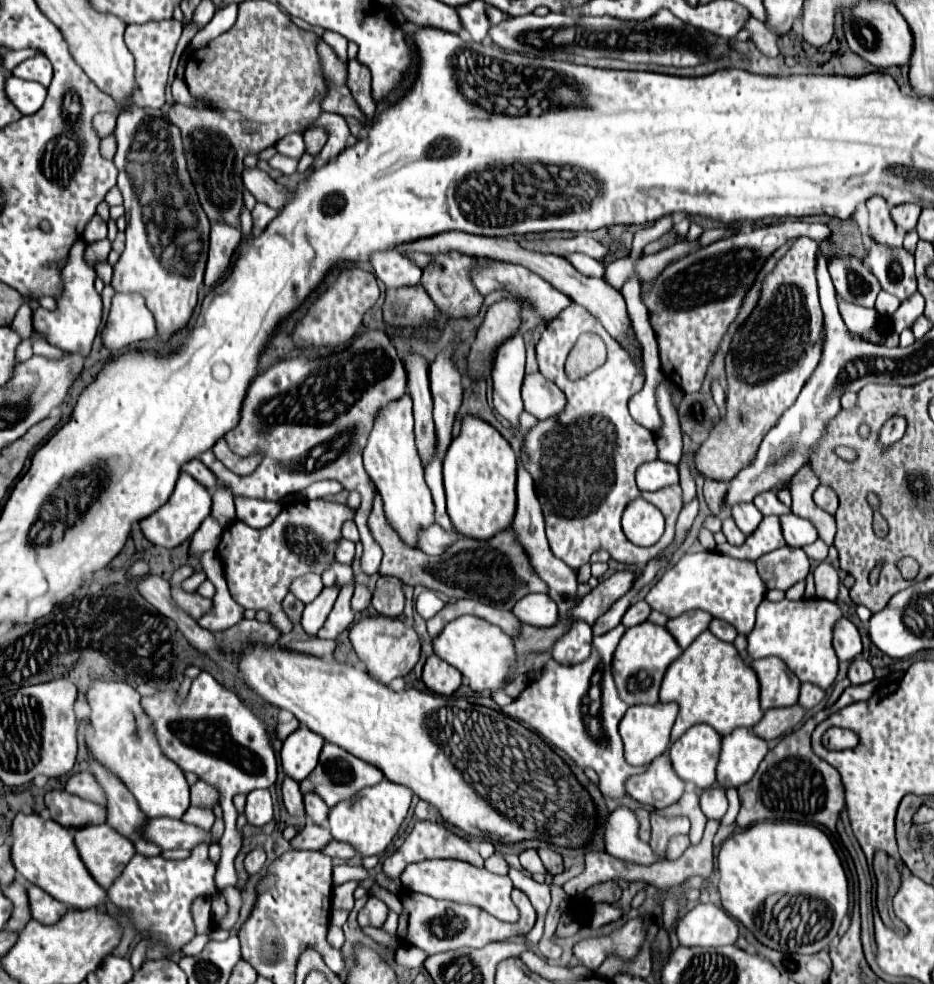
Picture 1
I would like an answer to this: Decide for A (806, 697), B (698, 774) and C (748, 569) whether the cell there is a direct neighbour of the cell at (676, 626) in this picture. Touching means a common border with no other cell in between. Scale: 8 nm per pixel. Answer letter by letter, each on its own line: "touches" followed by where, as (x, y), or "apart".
A: apart
B: apart
C: touches (694, 609)

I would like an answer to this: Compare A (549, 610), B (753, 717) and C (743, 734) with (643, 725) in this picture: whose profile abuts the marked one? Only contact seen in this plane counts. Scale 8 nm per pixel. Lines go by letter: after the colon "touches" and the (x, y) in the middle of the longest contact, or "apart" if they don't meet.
A: apart
B: touches (674, 721)
C: apart

